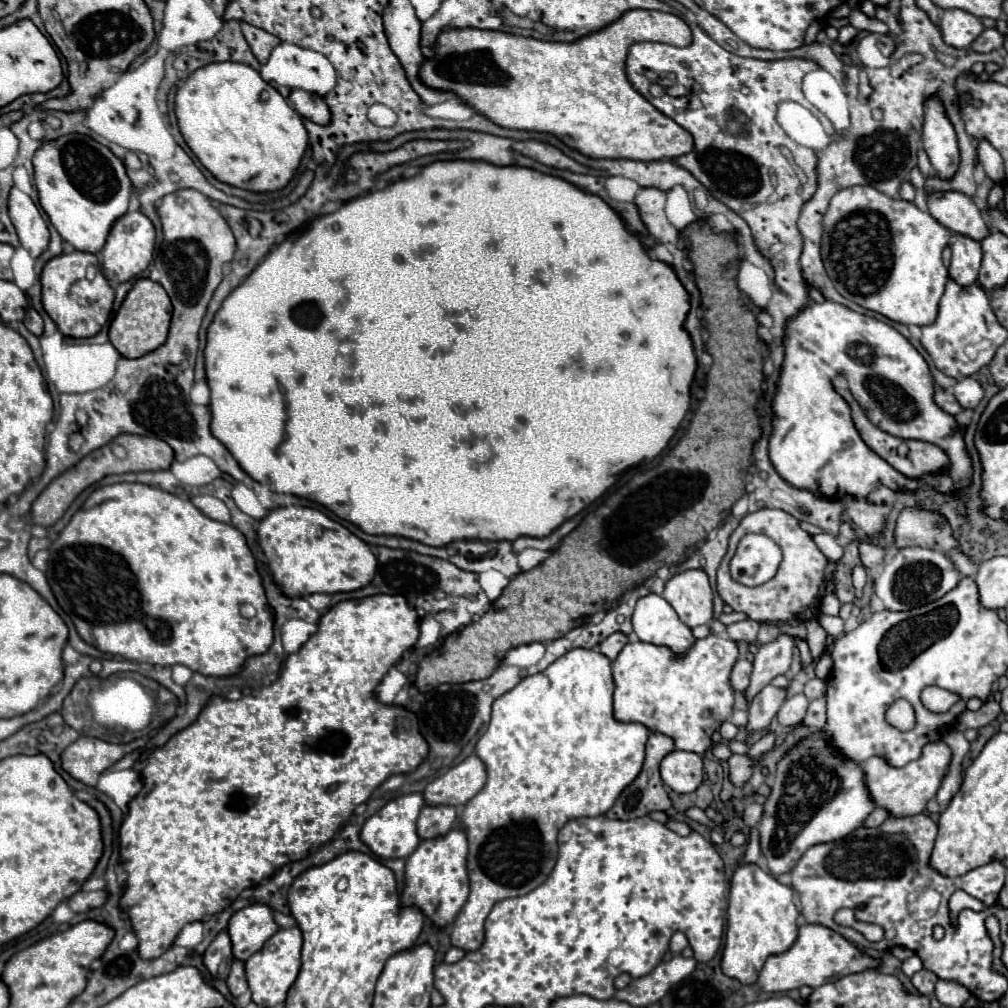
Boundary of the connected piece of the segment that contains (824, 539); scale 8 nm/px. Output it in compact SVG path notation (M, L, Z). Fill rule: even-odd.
M828 532L818 534L818 536L814 536L814 542L816 542L816 546L820 548L820 552L822 552L830 562L840 562L840 558L842 558L842 548L836 544L836 540L834 540L832 534L828 534Z

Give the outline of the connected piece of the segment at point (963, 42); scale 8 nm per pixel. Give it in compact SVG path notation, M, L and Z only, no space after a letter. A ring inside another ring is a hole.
M946 10L940 20L940 32L946 44L954 48L970 48L984 32L982 20L964 10Z

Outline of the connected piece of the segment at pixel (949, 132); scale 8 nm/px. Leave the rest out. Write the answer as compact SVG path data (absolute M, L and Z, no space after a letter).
M936 98L926 102L926 120L922 128L924 150L938 178L950 180L960 164L956 132L950 120L944 116L944 108Z

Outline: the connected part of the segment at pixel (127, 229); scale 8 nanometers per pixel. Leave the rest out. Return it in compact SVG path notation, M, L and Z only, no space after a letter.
M142 212L124 214L122 218L118 218L108 234L108 240L106 240L106 244L102 248L102 256L100 256L100 268L102 268L104 276L108 278L108 282L112 286L118 286L122 282L132 280L142 270L146 270L152 260L152 254L154 254L154 240L156 240L154 226Z

